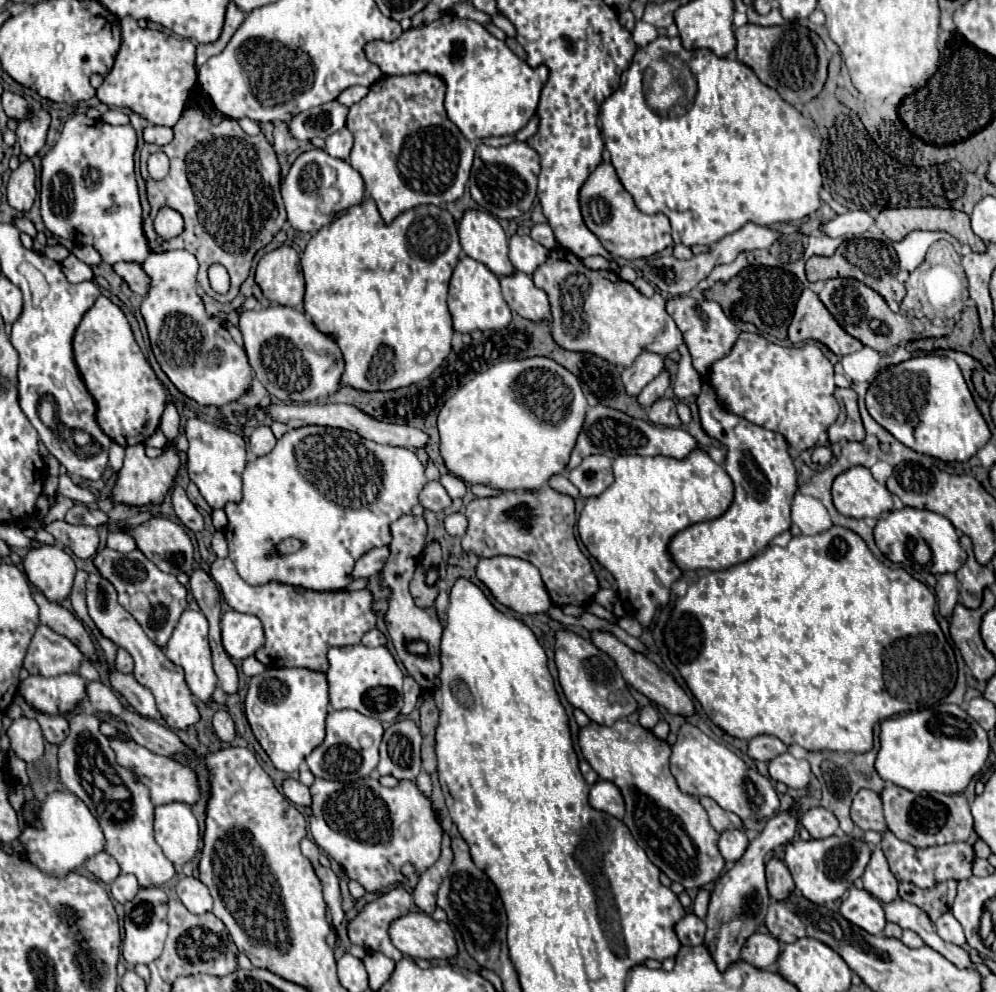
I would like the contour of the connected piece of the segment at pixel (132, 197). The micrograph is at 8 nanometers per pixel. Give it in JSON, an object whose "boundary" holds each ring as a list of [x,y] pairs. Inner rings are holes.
{"boundary":[[[83,114],[69,118],[57,144],[43,156],[41,172],[41,218],[47,230],[73,244],[91,244],[101,254],[103,262],[137,262],[143,264],[151,254],[147,236],[143,232],[143,216],[139,208],[133,152],[137,146],[137,134],[133,126],[111,126],[103,120],[91,120]]]}

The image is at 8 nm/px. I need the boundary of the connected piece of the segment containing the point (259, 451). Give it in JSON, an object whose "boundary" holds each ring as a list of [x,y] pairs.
{"boundary":[[[269,426],[255,428],[255,432],[249,438],[249,450],[253,454],[257,454],[257,456],[269,454],[275,448],[275,444],[277,444],[277,440],[275,440],[275,436],[273,436],[273,432],[271,432]]]}

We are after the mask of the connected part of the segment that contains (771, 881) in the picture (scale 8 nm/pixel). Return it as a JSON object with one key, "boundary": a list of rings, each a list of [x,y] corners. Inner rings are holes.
{"boundary":[[[773,858],[767,862],[767,886],[773,900],[787,900],[795,892],[793,878],[781,860]]]}

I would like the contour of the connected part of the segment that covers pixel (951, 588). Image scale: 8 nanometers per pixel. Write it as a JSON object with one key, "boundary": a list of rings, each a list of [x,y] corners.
{"boundary":[[[955,574],[937,576],[935,594],[937,594],[937,604],[939,604],[939,614],[943,618],[949,618],[953,608],[955,608],[955,604],[959,602],[959,590],[957,590]]]}

